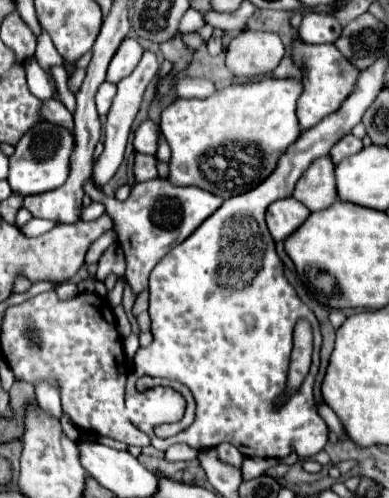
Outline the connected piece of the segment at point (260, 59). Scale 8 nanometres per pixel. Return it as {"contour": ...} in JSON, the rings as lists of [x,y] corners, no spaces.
{"contour":[[[242,31],[228,45],[226,67],[236,79],[252,81],[272,73],[284,53],[286,49],[276,33]]]}

